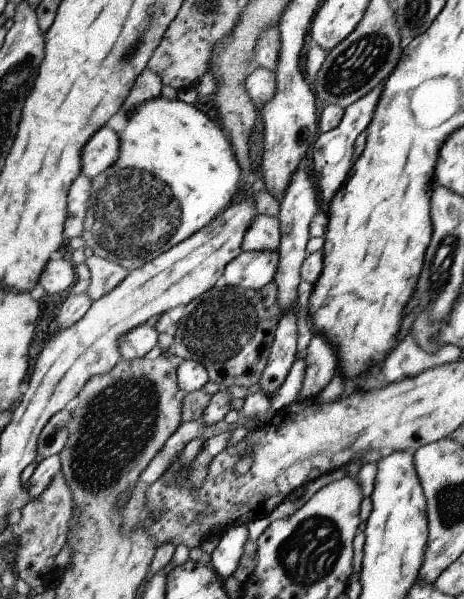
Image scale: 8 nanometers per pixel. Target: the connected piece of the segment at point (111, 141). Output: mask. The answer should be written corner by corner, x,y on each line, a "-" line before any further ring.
105,125
88,139
82,150
82,175
93,179
119,159
120,139

